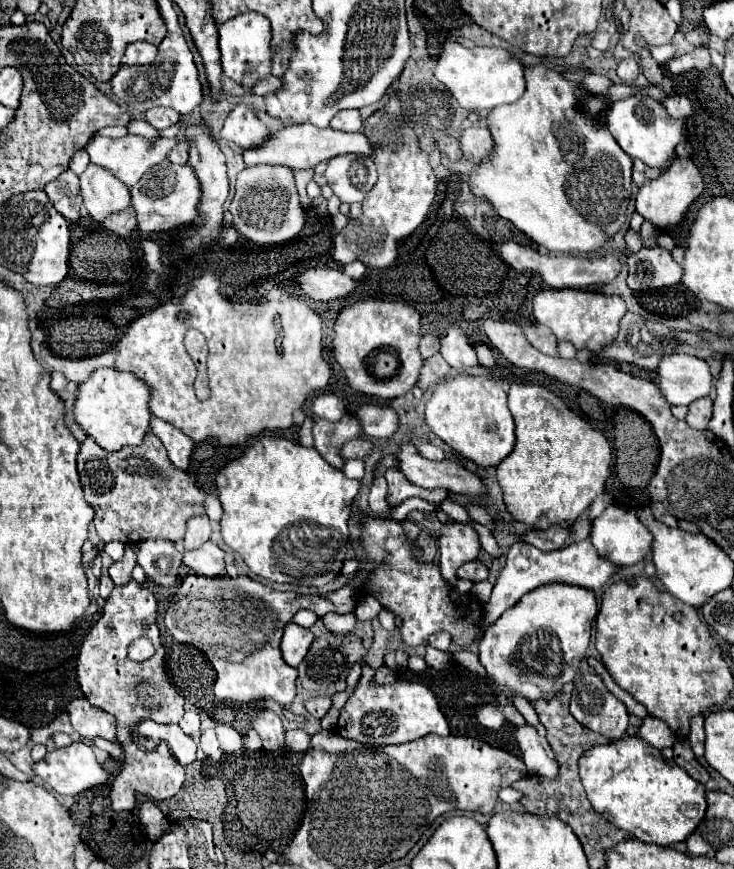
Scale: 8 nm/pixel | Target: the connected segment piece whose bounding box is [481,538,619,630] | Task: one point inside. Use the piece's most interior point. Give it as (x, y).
(526, 568)

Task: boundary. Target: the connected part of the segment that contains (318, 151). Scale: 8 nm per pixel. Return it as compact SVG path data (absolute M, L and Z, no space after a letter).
M303 124L303 126L287 126L281 132L277 132L275 136L271 136L263 146L259 146L257 150L249 150L243 152L243 160L245 166L253 166L253 164L279 164L279 166L289 166L289 168L313 168L319 162L327 162L335 156L341 154L367 154L373 156L373 148L371 142L367 140L367 136L363 132L339 132L333 128L315 128L311 124Z

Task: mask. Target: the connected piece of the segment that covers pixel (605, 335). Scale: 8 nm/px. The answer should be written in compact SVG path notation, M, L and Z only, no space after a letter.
M541 290L533 300L533 316L539 324L551 328L557 340L571 342L577 350L589 348L593 352L603 350L605 342L619 332L619 318L627 312L625 302L619 296L603 296L585 290Z

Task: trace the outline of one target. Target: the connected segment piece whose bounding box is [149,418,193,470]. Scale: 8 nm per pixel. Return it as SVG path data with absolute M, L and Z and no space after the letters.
M151 418L149 420L149 428L151 432L163 442L167 454L169 454L169 460L181 468L181 470L187 470L189 466L189 458L191 458L191 452L193 452L193 442L191 438L187 438L183 432L175 430L169 426L169 422L163 422L159 418Z

